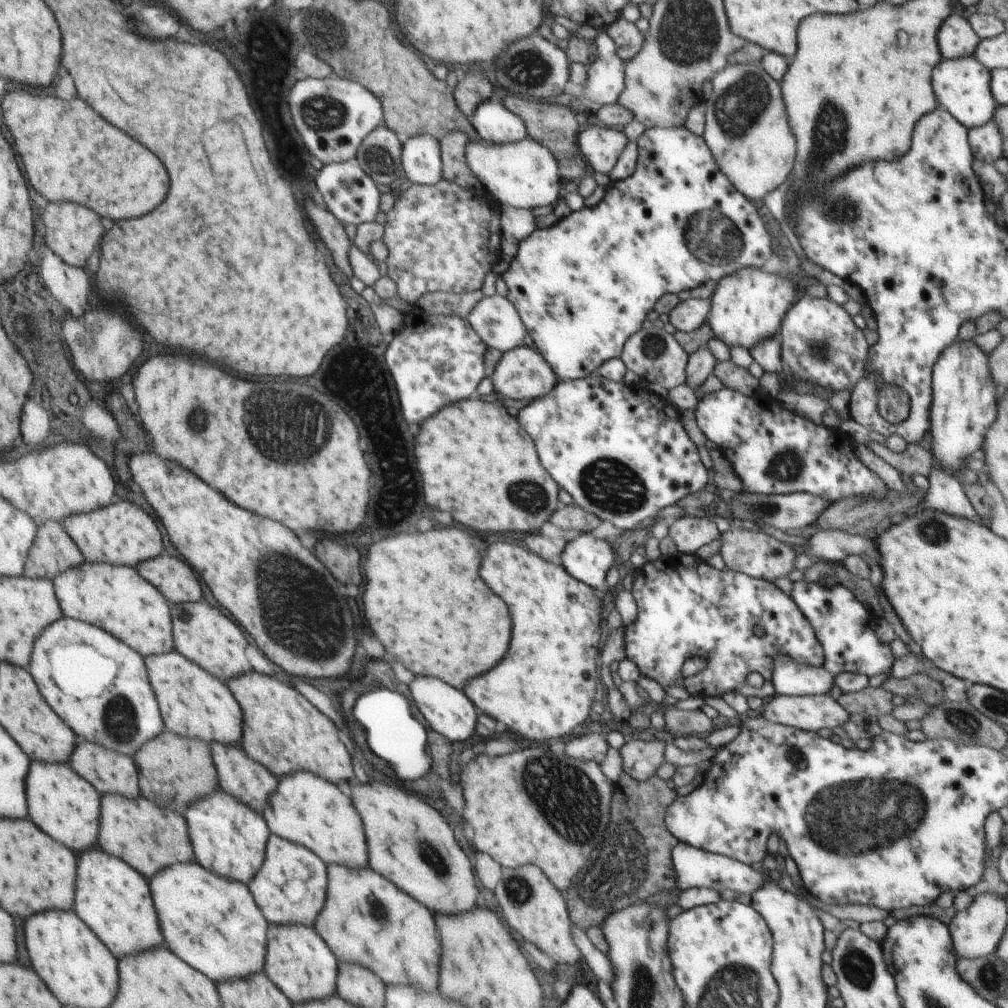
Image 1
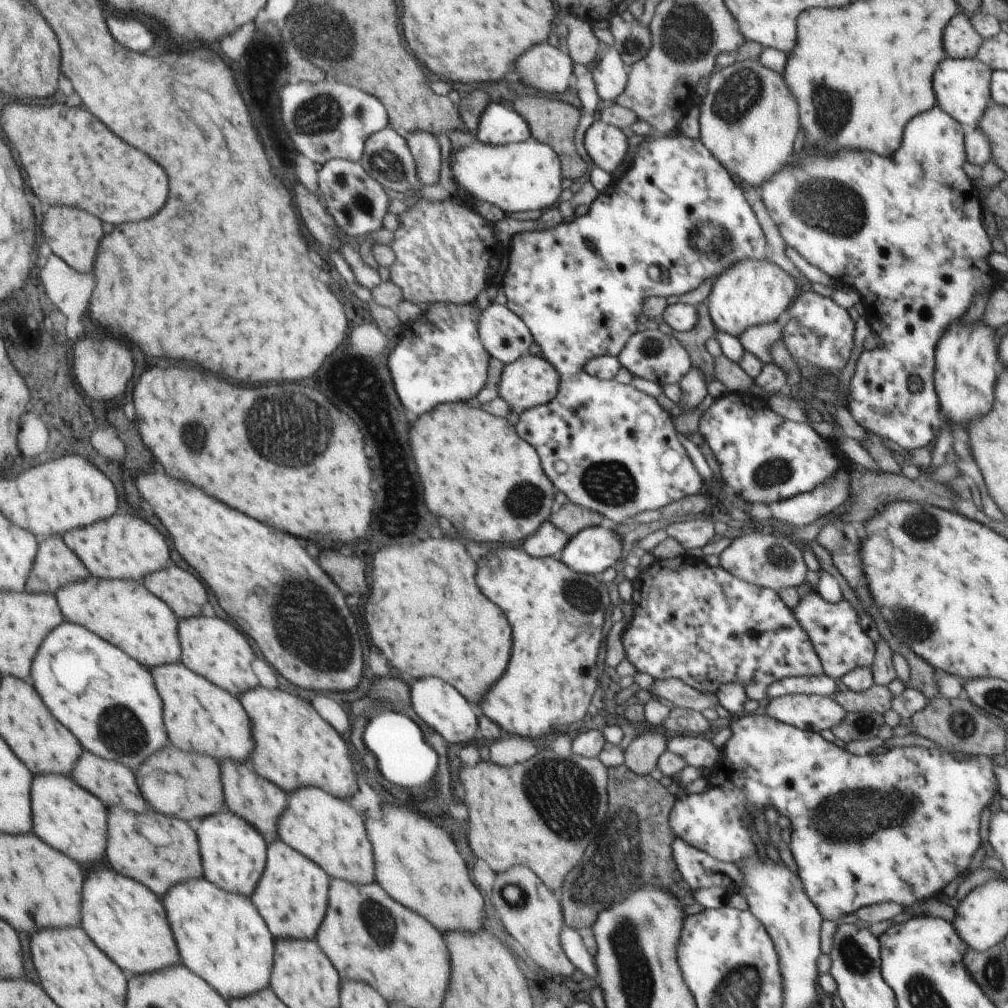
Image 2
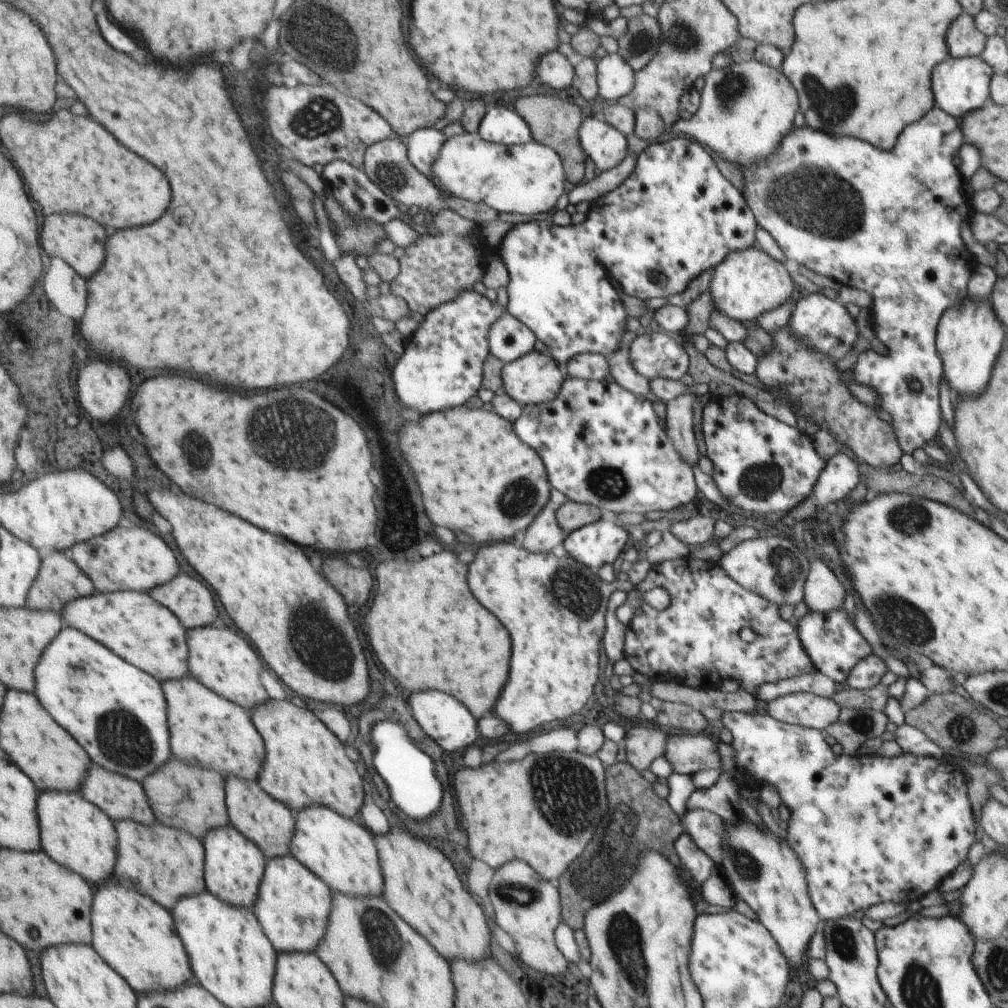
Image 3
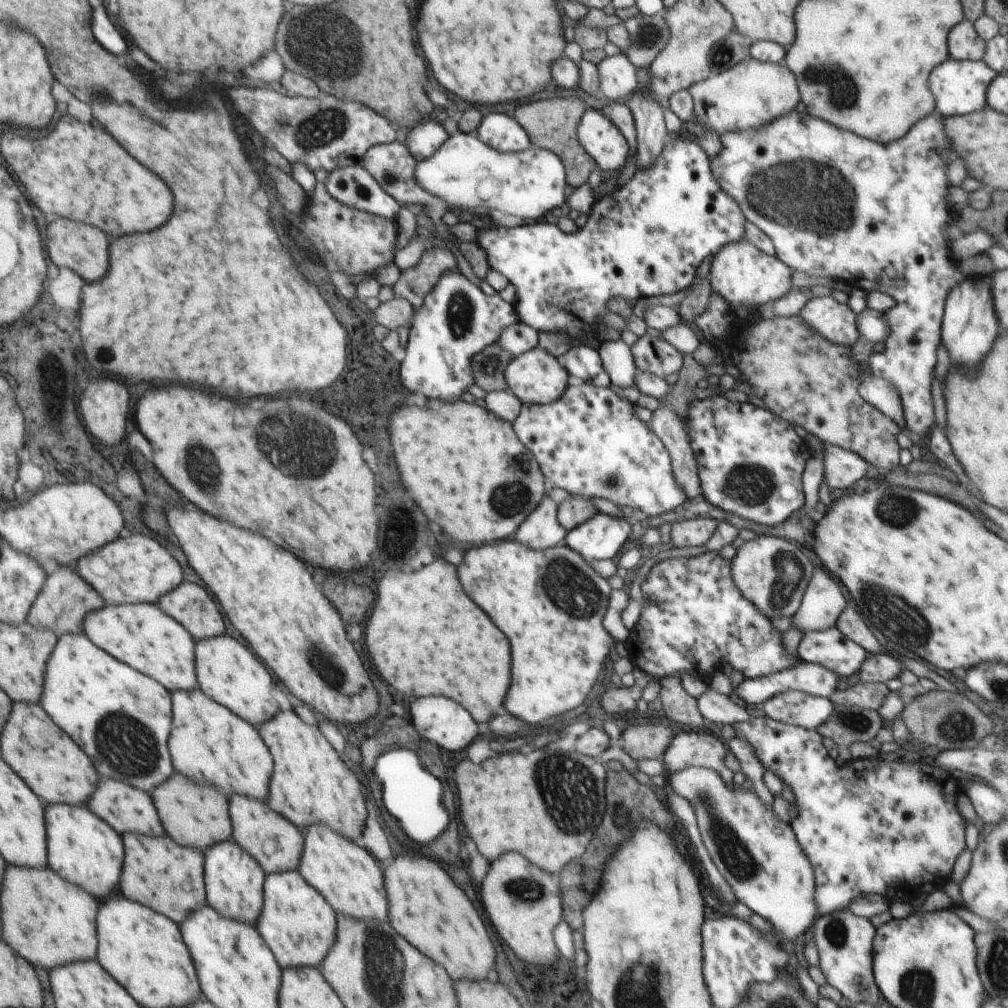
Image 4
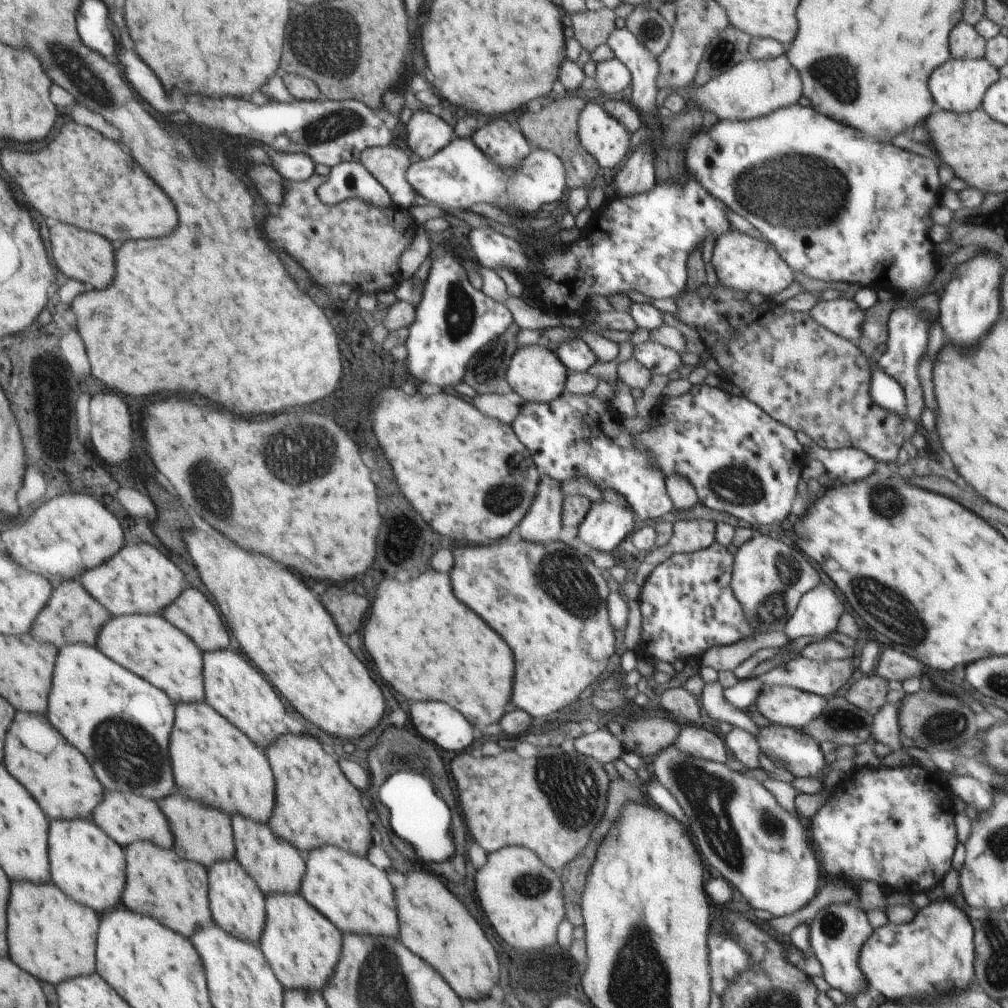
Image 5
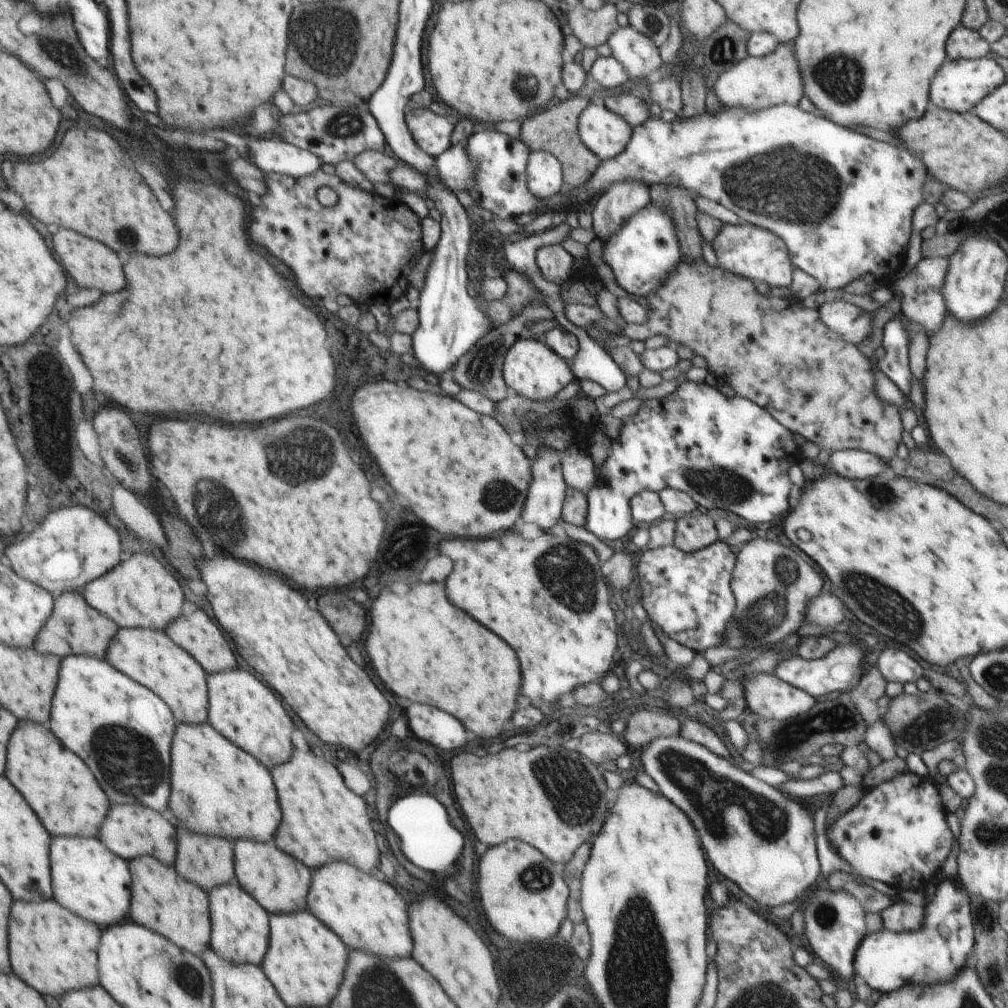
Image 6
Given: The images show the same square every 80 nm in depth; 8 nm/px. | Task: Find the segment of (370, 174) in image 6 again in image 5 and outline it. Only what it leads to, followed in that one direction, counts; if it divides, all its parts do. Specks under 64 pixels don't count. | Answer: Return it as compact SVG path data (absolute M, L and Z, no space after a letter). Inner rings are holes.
M393 143L387 147L367 148L358 159L362 166L388 191L392 202L409 209L420 201L405 174L412 164L408 152Z

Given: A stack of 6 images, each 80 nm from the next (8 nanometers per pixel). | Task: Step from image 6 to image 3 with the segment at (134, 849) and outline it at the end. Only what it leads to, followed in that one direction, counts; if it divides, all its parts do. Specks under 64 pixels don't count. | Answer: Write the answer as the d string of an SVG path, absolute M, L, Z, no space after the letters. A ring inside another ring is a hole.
M92 763L89 767L82 787L82 796L88 796L88 800L92 800L92 804L98 804L111 817L113 822L131 820L144 824L146 827L157 822L143 785L138 781L122 776L120 773L115 773L108 769L104 770L100 765Z

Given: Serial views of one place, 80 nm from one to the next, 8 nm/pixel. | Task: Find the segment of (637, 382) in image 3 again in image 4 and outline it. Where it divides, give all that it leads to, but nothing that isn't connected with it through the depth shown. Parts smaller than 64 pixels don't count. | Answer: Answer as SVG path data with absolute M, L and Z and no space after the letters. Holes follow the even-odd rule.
M621 338L617 341L602 341L597 351L602 359L603 370L608 373L612 384L622 388L635 386L634 375L638 370L631 348L626 346Z

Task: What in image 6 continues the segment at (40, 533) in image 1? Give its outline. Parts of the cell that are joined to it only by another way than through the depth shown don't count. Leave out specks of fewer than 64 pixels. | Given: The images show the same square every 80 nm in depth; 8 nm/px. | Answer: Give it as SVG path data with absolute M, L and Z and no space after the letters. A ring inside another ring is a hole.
M64 593L55 597L55 608L47 624L36 637L34 649L45 655L65 657L84 655L97 659L106 658L109 645L117 633L117 626L94 607L80 593Z

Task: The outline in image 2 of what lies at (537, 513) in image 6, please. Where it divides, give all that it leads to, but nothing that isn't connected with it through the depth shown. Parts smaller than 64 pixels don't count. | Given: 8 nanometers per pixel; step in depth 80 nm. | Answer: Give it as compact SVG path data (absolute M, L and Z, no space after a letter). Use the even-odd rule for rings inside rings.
M547 521L540 526L540 530L524 539L524 550L530 556L553 557L555 552L562 550L568 542L568 537L560 530L553 528Z

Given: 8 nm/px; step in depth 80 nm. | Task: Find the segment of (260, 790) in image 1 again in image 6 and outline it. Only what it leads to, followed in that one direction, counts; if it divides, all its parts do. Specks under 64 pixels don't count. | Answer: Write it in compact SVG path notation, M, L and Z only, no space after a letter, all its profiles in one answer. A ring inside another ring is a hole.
M242 839L234 841L232 845L235 881L267 913L270 915L285 913L287 915L307 910L307 898L312 884L312 870L270 843L248 842L248 839Z

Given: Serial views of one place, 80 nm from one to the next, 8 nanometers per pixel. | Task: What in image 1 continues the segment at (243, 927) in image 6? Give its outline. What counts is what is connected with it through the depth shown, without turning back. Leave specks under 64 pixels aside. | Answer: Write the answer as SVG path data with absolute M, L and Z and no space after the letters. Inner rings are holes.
M218 788L212 795L201 797L189 805L184 816L196 862L218 876L247 886L265 859L270 830L262 815Z

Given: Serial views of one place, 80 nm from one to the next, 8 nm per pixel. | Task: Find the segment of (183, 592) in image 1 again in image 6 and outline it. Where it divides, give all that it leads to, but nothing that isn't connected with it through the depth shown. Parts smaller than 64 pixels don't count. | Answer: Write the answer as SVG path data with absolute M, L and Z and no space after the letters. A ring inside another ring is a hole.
M198 607L189 616L181 614L169 625L167 633L180 648L196 659L208 675L239 668L220 628Z

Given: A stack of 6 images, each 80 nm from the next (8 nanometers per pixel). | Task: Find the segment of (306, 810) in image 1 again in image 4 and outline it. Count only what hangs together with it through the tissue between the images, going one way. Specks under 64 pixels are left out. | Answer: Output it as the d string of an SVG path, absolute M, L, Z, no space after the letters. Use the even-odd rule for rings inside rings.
M327 825L322 827L310 827L306 830L303 839L303 855L297 870L300 876L308 883L308 886L316 891L336 916L342 914L344 917L351 917L357 921L377 921L378 923L389 922L389 904L385 888L385 876L383 868L378 868L380 864L370 853L359 848L356 843L345 839L340 833L337 833Z

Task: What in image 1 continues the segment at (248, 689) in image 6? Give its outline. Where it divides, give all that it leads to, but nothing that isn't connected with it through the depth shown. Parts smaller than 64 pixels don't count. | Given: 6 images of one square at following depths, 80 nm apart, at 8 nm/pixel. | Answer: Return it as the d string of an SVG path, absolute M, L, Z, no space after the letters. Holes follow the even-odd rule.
M198 603L171 605L175 650L224 684L253 669L246 657L248 640L241 628L212 606Z

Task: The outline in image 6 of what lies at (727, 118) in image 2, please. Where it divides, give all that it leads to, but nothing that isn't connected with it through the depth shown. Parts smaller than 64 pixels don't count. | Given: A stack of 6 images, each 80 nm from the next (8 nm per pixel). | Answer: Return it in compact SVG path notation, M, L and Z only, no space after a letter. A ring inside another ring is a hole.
M793 41L780 43L772 54L765 57L747 56L710 82L723 104L722 107L756 110L798 104L806 92L806 86L794 44Z

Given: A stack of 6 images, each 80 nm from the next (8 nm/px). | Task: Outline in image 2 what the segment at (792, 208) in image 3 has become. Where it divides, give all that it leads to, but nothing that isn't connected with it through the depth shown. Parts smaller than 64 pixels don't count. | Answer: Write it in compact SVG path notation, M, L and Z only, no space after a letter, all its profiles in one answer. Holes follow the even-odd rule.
M937 104L928 112L916 116L912 120L912 126L904 128L902 144L890 156L880 156L874 152L854 152L854 150L838 150L836 154L824 152L824 150L802 148L800 157L796 163L785 164L771 179L765 180L758 188L762 204L766 207L770 218L774 220L776 228L788 248L794 248L808 264L820 268L822 272L830 275L835 282L842 282L849 285L854 290L860 291L862 303L865 305L866 318L872 332L878 334L882 347L876 350L864 350L857 359L854 375L850 384L850 394L846 402L847 409L854 417L854 420L865 430L870 429L878 433L883 439L896 442L904 450L914 450L914 448L929 447L930 441L935 439L943 425L943 414L941 413L940 401L935 389L935 350L937 340L943 332L956 320L962 318L969 308L972 297L978 291L988 289L990 295L994 289L998 288L997 274L993 272L988 262L988 254L992 250L992 243L988 241L984 230L983 208L980 202L980 192L975 189L972 180L964 172L964 162L966 162L964 143L966 133L962 125L944 112ZM916 375L922 379L922 390L917 394L912 394L908 390L908 378Z

